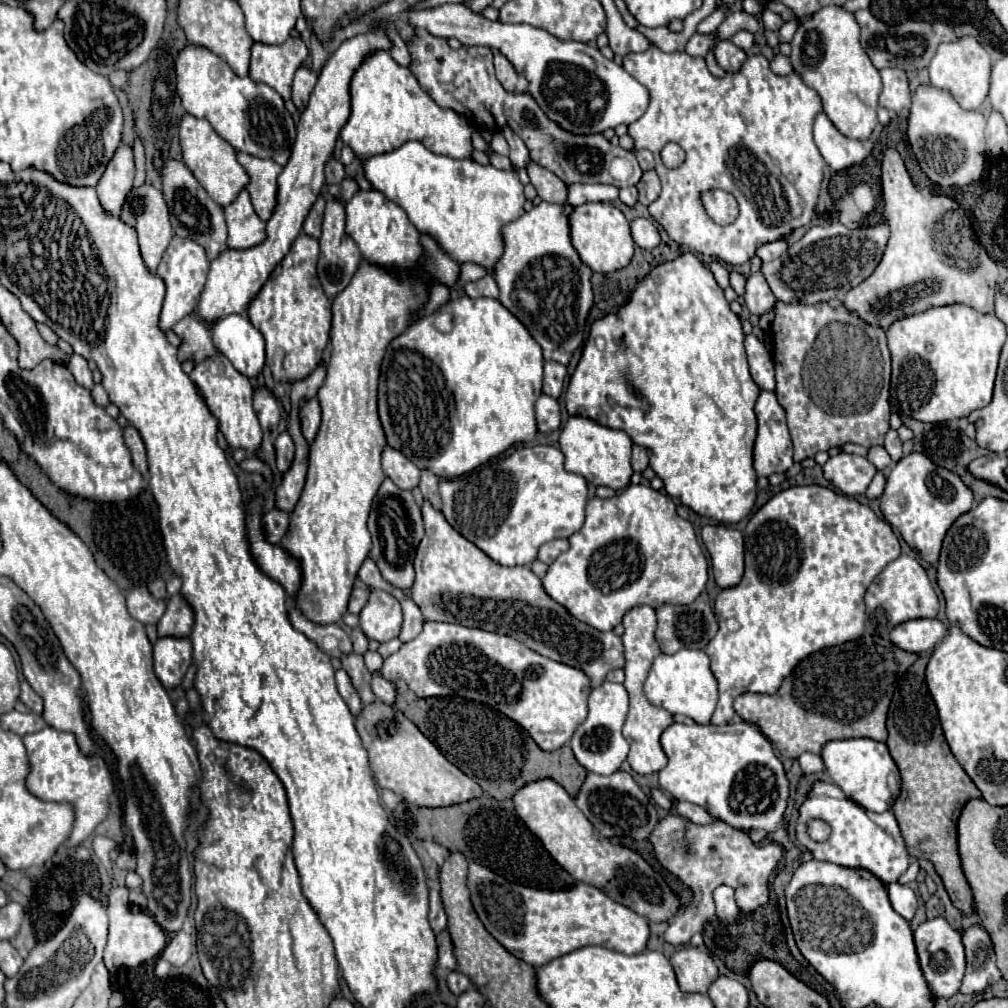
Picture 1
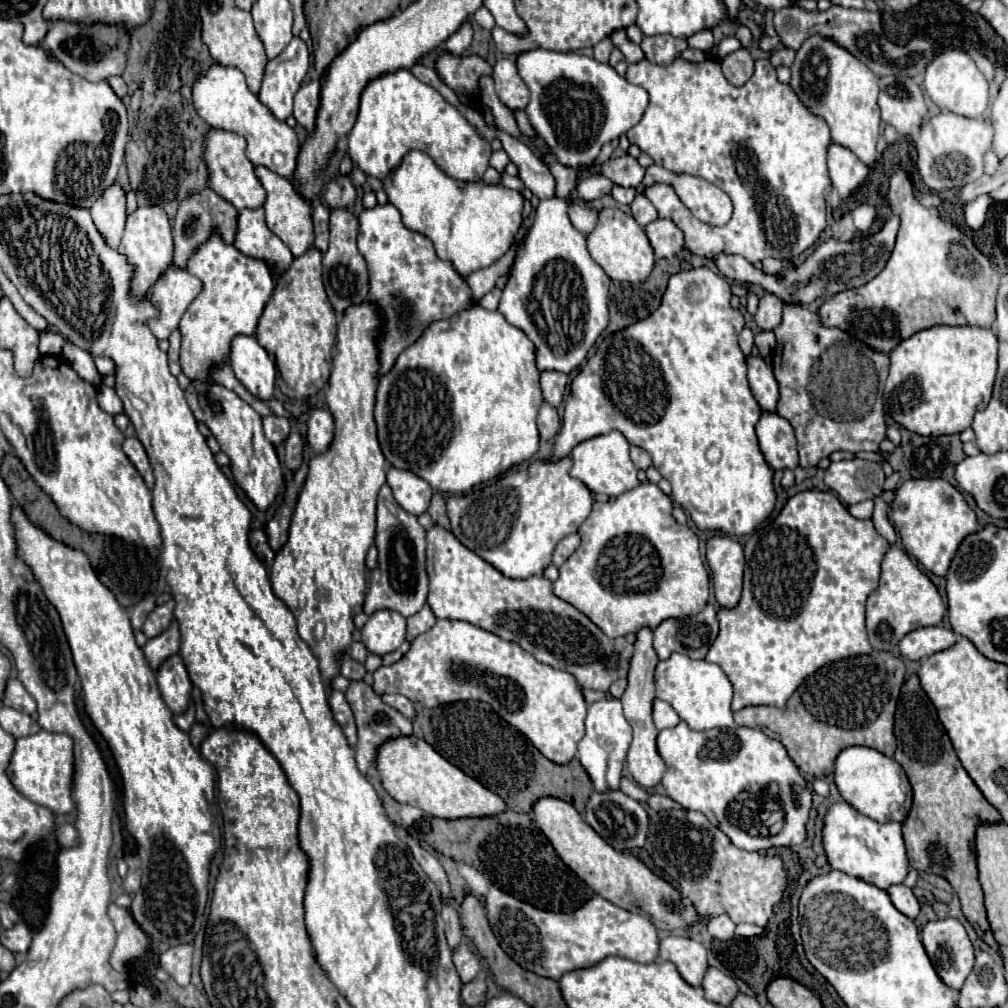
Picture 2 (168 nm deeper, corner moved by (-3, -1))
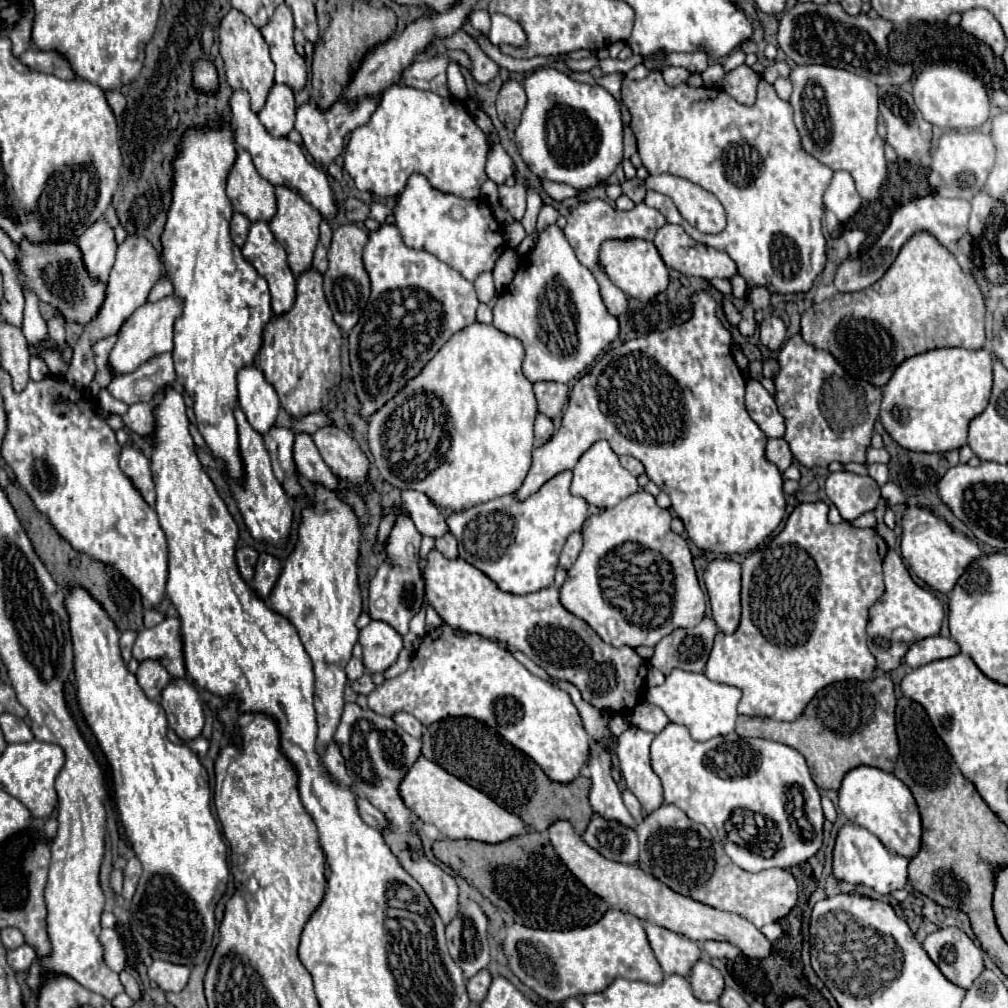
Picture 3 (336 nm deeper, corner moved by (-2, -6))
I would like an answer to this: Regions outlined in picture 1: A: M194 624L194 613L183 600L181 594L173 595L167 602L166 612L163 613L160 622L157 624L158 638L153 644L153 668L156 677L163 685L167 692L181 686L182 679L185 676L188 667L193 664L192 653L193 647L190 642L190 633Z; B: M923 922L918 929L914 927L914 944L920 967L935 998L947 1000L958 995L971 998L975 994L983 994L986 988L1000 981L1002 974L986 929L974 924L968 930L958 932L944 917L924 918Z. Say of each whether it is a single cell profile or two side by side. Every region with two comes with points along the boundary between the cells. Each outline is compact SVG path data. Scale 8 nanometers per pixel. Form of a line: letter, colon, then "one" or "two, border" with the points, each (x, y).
A: two, border (188, 637), (162, 636), (159, 638)
B: two, border (961, 932), (960, 938), (964, 948), (965, 969), (958, 989), (959, 994)

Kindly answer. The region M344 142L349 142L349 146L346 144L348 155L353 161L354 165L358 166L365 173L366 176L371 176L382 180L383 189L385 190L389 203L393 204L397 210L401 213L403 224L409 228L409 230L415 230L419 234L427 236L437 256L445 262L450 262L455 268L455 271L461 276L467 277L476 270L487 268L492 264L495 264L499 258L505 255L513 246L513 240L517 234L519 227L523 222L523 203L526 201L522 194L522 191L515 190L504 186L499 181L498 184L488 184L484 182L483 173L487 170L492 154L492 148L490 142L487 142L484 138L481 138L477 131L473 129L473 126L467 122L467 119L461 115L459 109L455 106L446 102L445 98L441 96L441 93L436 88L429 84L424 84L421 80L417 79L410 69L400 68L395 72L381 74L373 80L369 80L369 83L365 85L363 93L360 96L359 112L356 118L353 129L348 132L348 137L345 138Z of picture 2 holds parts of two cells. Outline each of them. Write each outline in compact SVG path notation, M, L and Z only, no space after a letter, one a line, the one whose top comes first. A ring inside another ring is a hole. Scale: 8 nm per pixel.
M405 68L369 80L360 96L353 129L344 142L349 142L346 148L354 165L380 181L410 150L429 154L443 172L462 181L482 180L492 154L490 142L477 134L459 109Z
M410 150L401 160L399 166L389 171L382 179L389 203L401 213L403 224L409 230L427 236L437 256L445 262L450 262L455 271L467 277L476 270L495 264L513 246L513 240L523 222L523 203L526 201L522 191L498 184L488 184L484 180L462 181L448 176L429 154L421 150Z

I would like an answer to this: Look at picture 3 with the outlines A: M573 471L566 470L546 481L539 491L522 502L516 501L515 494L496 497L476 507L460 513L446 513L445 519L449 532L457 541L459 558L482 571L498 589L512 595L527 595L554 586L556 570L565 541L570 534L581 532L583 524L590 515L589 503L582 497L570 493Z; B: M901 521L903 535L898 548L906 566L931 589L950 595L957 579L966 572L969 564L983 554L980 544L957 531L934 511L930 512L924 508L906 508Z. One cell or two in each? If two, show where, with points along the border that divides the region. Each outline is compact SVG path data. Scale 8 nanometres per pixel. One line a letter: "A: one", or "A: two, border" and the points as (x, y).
A: one
B: one

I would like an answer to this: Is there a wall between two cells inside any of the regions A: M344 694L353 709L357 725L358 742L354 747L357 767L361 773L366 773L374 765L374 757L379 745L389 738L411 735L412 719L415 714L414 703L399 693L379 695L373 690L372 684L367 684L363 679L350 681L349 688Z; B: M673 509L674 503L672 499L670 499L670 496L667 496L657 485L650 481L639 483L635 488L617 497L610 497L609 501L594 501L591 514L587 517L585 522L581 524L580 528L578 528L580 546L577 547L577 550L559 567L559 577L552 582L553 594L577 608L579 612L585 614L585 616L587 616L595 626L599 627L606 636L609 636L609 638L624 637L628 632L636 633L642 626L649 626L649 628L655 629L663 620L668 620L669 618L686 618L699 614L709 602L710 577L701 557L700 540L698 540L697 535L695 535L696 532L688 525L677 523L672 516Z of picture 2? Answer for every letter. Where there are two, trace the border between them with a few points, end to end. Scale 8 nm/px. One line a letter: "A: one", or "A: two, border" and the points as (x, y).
A: two, border (380, 695), (380, 698), (386, 704), (411, 719)
B: one

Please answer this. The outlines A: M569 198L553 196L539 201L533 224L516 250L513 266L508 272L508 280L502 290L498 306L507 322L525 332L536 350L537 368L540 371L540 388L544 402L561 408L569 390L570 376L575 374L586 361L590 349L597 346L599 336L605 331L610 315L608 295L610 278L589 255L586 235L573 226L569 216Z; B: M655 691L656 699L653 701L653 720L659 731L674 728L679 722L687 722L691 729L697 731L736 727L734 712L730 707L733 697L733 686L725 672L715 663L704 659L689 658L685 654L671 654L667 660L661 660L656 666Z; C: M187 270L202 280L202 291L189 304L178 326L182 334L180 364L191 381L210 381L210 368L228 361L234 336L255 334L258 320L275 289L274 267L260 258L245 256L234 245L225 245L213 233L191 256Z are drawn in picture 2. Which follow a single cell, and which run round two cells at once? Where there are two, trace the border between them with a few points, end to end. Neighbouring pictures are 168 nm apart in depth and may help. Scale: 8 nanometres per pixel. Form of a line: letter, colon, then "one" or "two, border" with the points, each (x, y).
A: two, border (540, 371), (554, 369), (569, 376)
B: two, border (656, 699), (665, 701), (682, 721)
C: one

